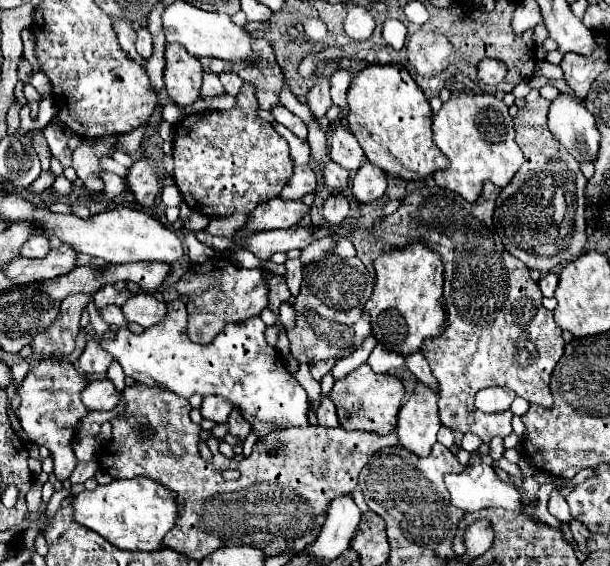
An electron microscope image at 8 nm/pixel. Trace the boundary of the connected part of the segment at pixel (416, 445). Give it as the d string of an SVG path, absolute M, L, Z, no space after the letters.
M417 380L415 392L399 410L395 428L399 442L417 456L427 456L431 452L431 446L437 442L437 432L441 428L437 400L439 392L423 386L423 382Z

